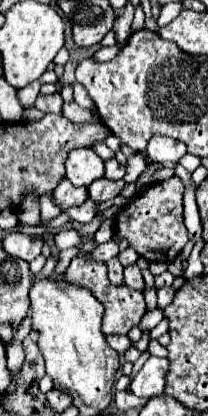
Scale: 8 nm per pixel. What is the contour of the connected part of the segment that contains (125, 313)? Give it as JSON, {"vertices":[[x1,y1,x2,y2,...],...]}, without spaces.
{"vertices":[[73,258,65,276,69,278,69,282,77,284,83,282,93,296,105,306,105,316,103,316,103,332,105,334,127,334,133,326,137,326,145,314,145,300,143,300,143,292,137,290,129,290,125,284,121,286,113,286,107,278,107,266,103,262,85,262,85,258]]}

